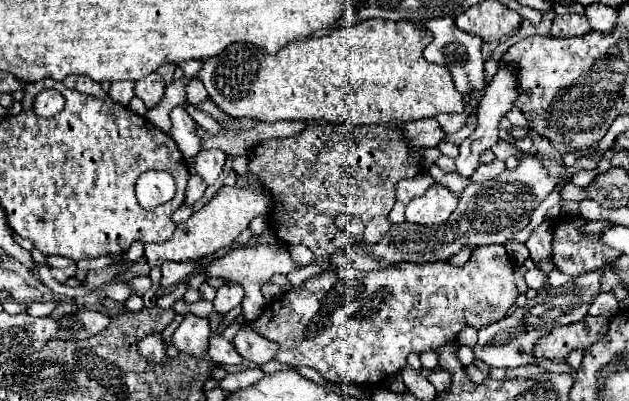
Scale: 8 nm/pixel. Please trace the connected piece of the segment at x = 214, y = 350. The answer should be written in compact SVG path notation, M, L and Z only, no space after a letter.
M213 334L209 336L209 348L207 348L207 356L219 364L219 366L227 366L227 364L241 364L243 358L239 356L239 352L235 350L235 346L231 342L227 342L223 336Z

